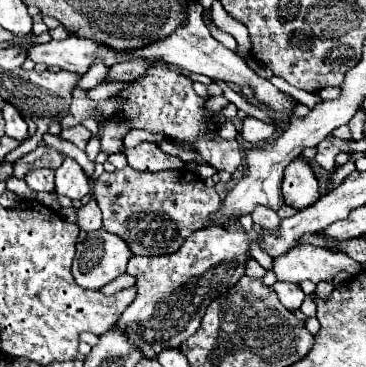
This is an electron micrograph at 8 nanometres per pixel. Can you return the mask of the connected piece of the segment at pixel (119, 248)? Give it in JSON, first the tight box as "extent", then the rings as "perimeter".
{"extent":[72,230,130,290],"perimeter":[[[96,230],[94,234],[88,234],[84,242],[76,244],[72,264],[74,280],[86,290],[100,290],[126,272],[130,256],[130,248],[122,238],[106,234],[106,230]]]}

